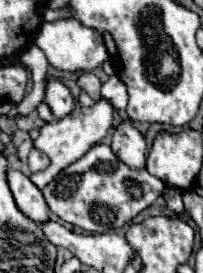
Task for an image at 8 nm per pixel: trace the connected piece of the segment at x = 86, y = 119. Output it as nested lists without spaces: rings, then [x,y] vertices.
[[[101,98],[101,100],[99,100],[95,106],[91,106],[91,108],[75,106],[75,108],[71,110],[71,114],[67,114],[65,118],[53,120],[53,122],[45,124],[45,126],[41,128],[41,132],[39,132],[39,138],[35,140],[35,148],[41,150],[41,152],[45,152],[47,156],[51,156],[51,166],[49,166],[47,170],[43,170],[43,172],[31,174],[29,180],[31,180],[37,188],[47,186],[65,166],[69,166],[69,164],[73,164],[75,160],[79,160],[91,146],[99,144],[99,142],[105,138],[107,130],[109,130],[111,124],[113,124],[113,116],[115,116],[113,104],[111,104],[109,100],[105,100],[105,98]]]

